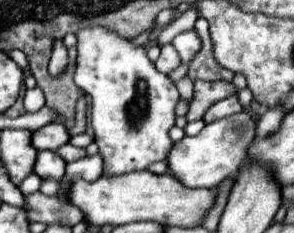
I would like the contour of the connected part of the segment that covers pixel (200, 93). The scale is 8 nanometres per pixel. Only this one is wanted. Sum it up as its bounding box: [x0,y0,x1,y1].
[186,81,236,121]

